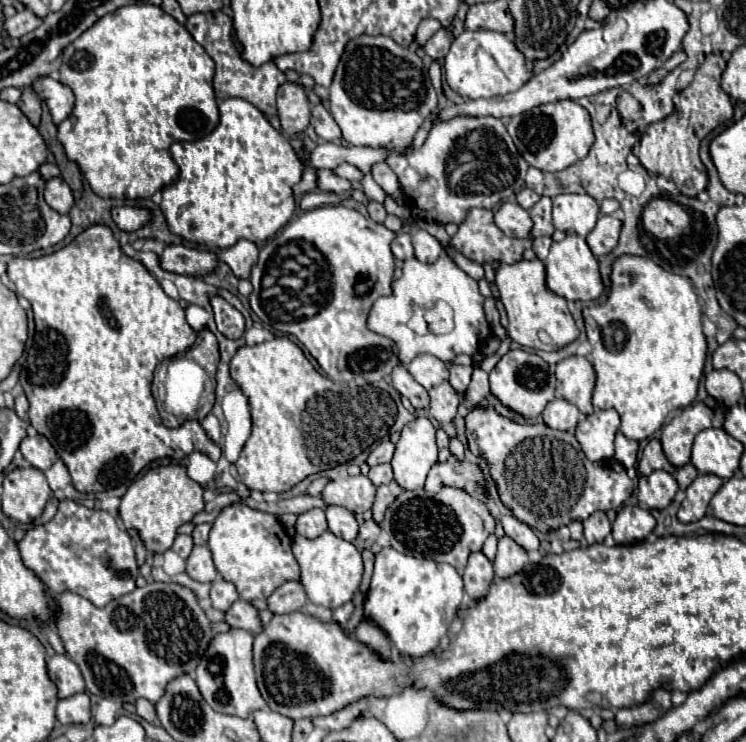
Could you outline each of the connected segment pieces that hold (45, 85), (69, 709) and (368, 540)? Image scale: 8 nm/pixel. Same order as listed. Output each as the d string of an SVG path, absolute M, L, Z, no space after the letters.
M44 76L44 78L40 78L40 88L36 92L38 92L40 100L44 100L48 104L54 124L60 124L64 118L68 118L72 114L74 94L62 82L58 82L50 76Z
M86 692L58 700L56 718L60 724L88 724L90 720L90 698Z
M370 518L370 520L364 520L364 522L360 524L358 536L356 536L356 540L354 540L356 548L358 548L358 550L370 550L372 544L376 542L378 534L380 534L380 524L376 524L372 518Z

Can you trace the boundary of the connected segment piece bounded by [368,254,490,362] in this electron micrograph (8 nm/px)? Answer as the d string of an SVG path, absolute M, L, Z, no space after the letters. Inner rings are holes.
M440 254L440 258L434 264L422 264L416 258L404 262L404 274L394 284L392 296L382 296L374 302L372 312L368 316L368 328L394 340L400 348L400 360L412 362L418 354L432 354L444 362L454 360L458 354L474 356L476 352L482 352L488 336L490 336L490 324L484 314L484 296L480 300L478 282L470 278L466 272L462 272L446 254ZM434 302L446 302L454 308L454 330L442 336L418 336L414 330L408 328L408 320L412 316L412 306L430 308Z

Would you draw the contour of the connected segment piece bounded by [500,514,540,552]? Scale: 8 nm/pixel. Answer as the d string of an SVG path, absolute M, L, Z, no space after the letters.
M512 514L500 516L500 522L502 522L502 526L504 526L504 532L506 532L510 538L514 538L524 550L528 550L528 552L538 550L538 546L540 546L538 536L534 534L534 530L532 530L528 524L524 524L522 520L518 520L518 518L512 516Z

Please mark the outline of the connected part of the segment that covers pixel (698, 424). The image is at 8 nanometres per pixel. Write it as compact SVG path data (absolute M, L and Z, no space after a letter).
M694 402L678 410L664 426L660 442L666 458L676 466L690 462L690 448L694 436L704 428L722 428L724 408L714 402Z

